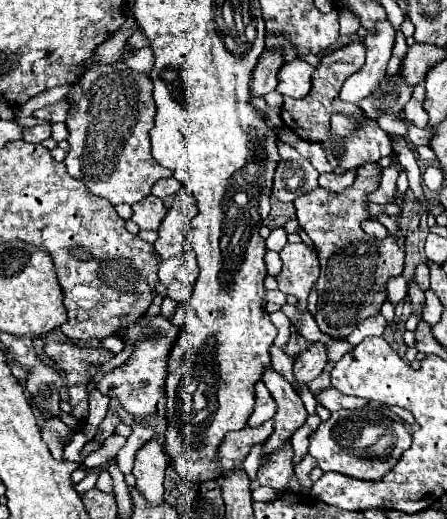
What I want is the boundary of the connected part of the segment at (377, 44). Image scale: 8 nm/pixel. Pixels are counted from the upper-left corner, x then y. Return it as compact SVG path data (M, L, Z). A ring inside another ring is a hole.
M388 19L384 23L376 23L376 31L364 37L366 63L356 75L346 79L340 93L342 101L360 103L378 87L378 83L386 75L386 67L392 57L394 39L396 39L396 29Z

